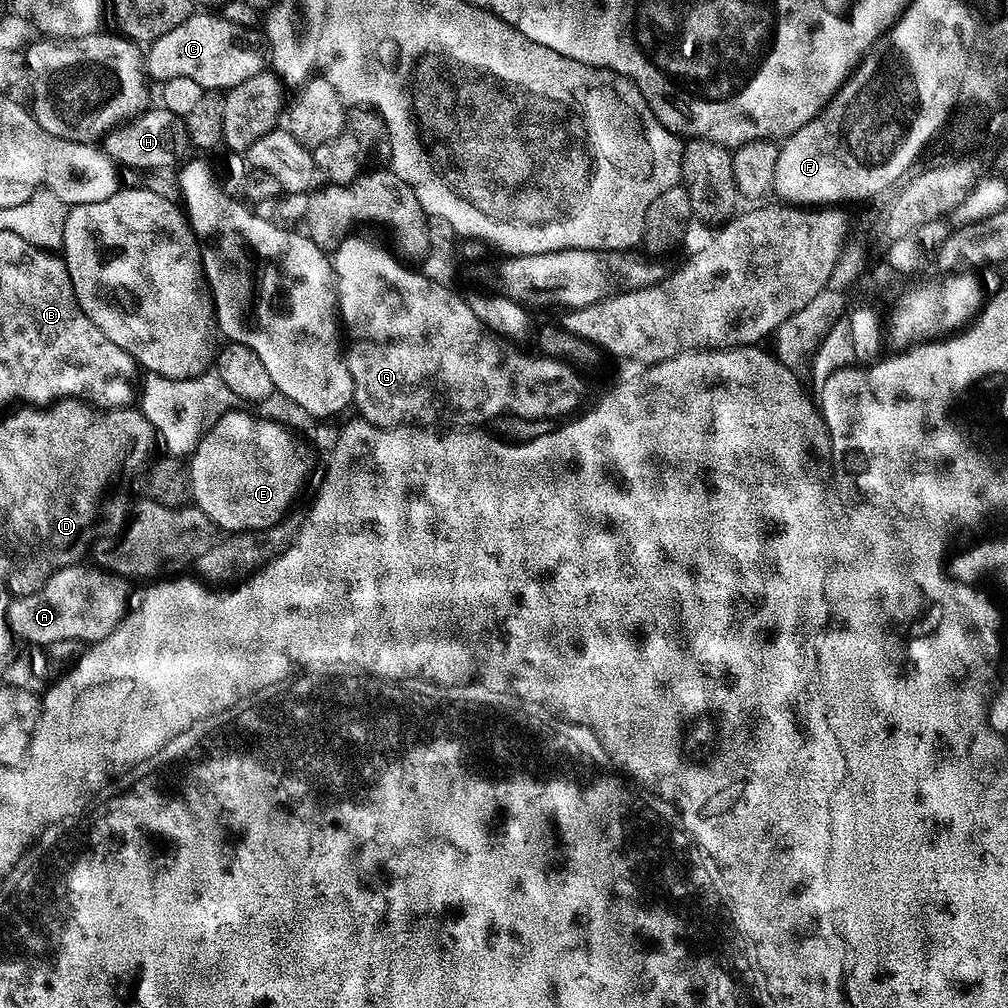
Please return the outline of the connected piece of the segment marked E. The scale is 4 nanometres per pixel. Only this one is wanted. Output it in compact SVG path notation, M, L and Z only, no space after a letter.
M231 418L226 422L219 422L215 431L209 431L200 437L186 461L187 491L190 493L191 503L215 524L217 529L224 531L225 528L225 533L228 534L260 532L263 524L271 524L276 520L284 508L287 508L292 496L295 496L295 489L303 483L306 471L305 455L297 445L296 437L288 436L283 425L263 418Z

